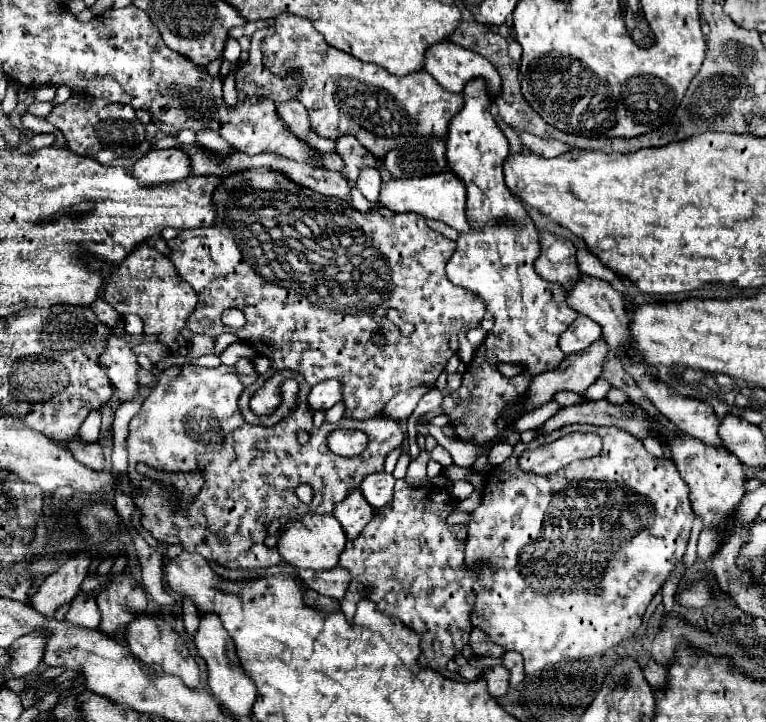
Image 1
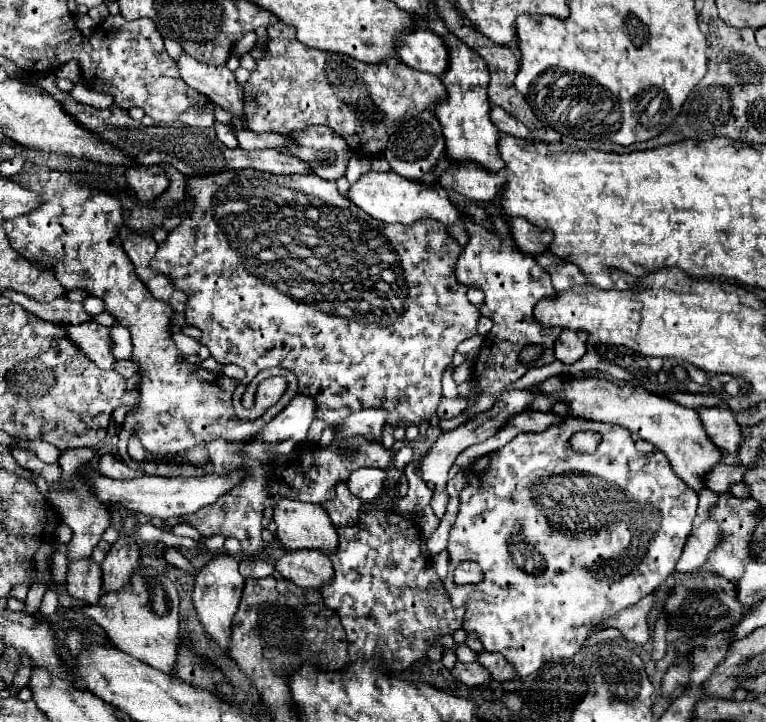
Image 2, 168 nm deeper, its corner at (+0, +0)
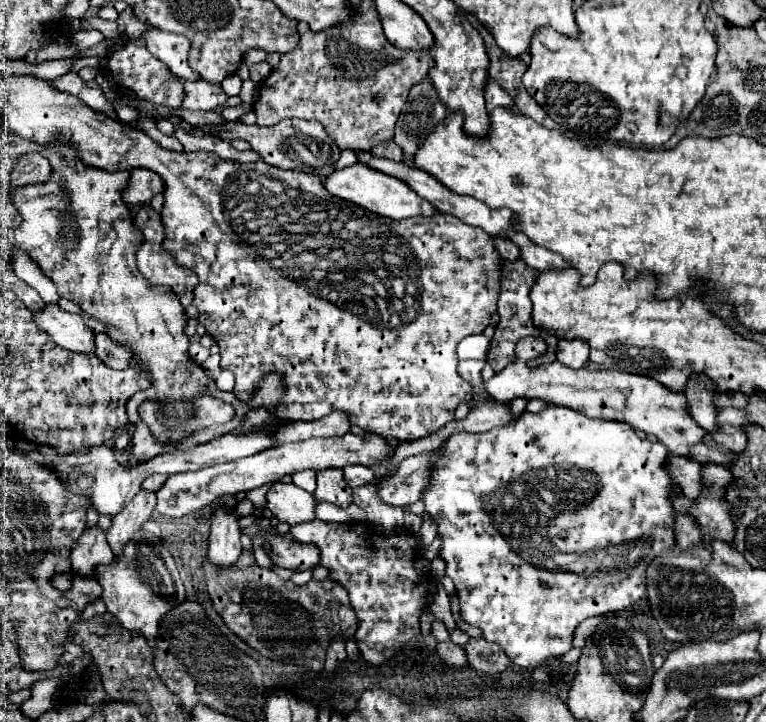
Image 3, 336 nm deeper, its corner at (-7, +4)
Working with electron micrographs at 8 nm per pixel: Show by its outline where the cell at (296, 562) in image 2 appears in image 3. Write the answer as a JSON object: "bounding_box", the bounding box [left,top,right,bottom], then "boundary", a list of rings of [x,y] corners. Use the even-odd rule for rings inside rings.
{"bounding_box":[272,537,320,571],"boundary":[[[274,537],[272,543],[272,561],[278,567],[290,571],[308,571],[318,565],[320,553],[318,547],[312,543],[298,543],[286,537]]]}

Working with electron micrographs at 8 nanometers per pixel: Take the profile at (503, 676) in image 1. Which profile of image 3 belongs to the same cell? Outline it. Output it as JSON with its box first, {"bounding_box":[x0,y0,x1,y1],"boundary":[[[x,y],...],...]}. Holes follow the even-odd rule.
{"bounding_box":[438,641,468,667],"boundary":[[[446,641],[446,643],[438,643],[438,655],[440,659],[450,665],[450,667],[466,667],[468,661],[466,661],[466,651],[460,647],[460,645],[454,645],[452,641]]]}

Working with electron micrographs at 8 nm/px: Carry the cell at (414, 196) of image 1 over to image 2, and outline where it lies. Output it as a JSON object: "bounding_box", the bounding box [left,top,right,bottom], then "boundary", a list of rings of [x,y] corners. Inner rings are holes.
{"bounding_box":[349,171,459,225],"boundary":[[[367,171],[359,177],[357,183],[351,185],[349,189],[349,199],[363,209],[367,215],[383,221],[383,223],[405,223],[411,225],[419,219],[431,217],[437,219],[445,225],[453,225],[459,221],[459,211],[453,205],[453,201],[449,199],[447,191],[443,187],[439,187],[437,183],[427,183],[421,185],[413,179],[407,177],[399,177],[397,173],[389,171],[389,173],[375,173],[375,171]]]}

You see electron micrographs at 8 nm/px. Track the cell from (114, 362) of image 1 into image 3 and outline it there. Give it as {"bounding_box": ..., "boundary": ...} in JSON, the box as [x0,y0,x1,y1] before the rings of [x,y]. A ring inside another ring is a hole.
{"bounding_box":[34,305,96,353],"boundary":[[[46,305],[44,311],[34,313],[34,321],[64,349],[76,353],[94,353],[96,349],[94,331],[84,323],[84,319],[80,315],[62,311],[58,305]]]}

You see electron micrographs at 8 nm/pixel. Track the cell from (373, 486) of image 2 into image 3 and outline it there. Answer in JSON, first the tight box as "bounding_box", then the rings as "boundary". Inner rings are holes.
{"bounding_box":[344,465,374,489],"boundary":[[[348,465],[344,469],[344,477],[346,477],[346,483],[354,489],[360,485],[372,483],[374,481],[374,469],[366,467],[366,465]]]}

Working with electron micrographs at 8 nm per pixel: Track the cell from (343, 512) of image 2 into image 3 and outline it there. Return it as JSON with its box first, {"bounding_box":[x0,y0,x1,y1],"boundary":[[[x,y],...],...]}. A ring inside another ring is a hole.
{"bounding_box":[314,469,352,509],"boundary":[[[342,469],[320,471],[314,497],[320,503],[332,503],[332,505],[342,507],[342,509],[352,505],[352,489],[350,489],[350,485],[346,485]]]}

